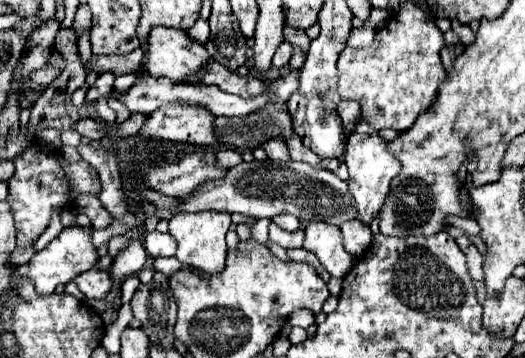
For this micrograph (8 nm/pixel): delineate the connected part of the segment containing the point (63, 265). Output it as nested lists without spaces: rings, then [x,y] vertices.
[[[71,226],[71,228],[63,228],[63,232],[51,240],[41,252],[37,252],[29,264],[23,266],[21,274],[25,274],[27,278],[33,280],[37,292],[41,294],[51,294],[59,284],[67,284],[71,282],[79,272],[91,270],[95,268],[99,254],[91,242],[91,234],[93,228],[91,226]]]

